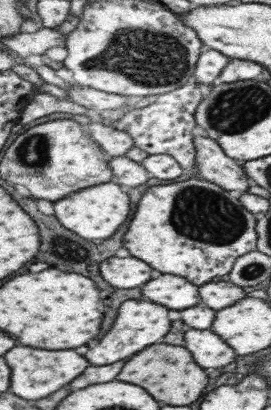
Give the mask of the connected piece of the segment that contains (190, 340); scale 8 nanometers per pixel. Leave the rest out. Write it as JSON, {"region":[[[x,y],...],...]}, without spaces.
{"region":[[[190,329],[186,333],[186,347],[196,355],[196,361],[204,369],[222,369],[236,361],[236,350],[211,329]]]}

